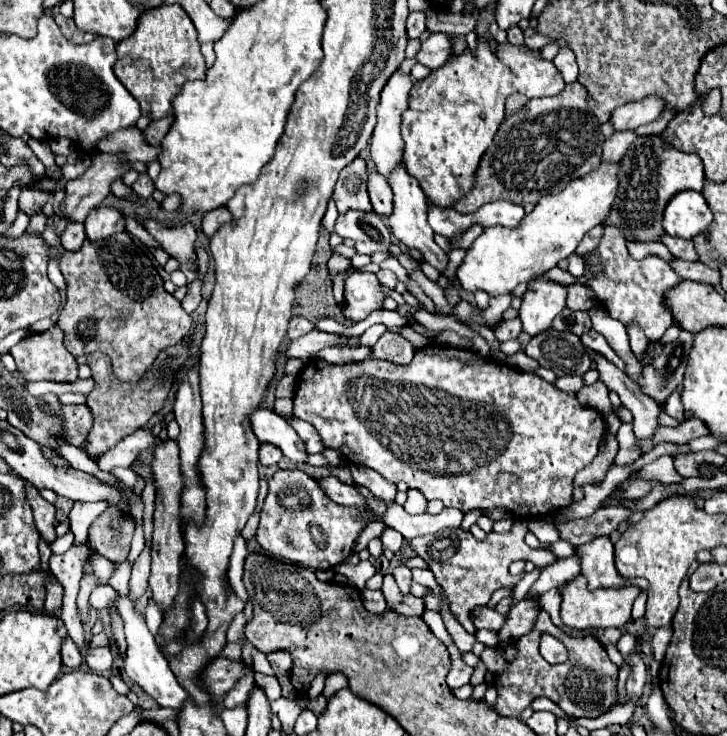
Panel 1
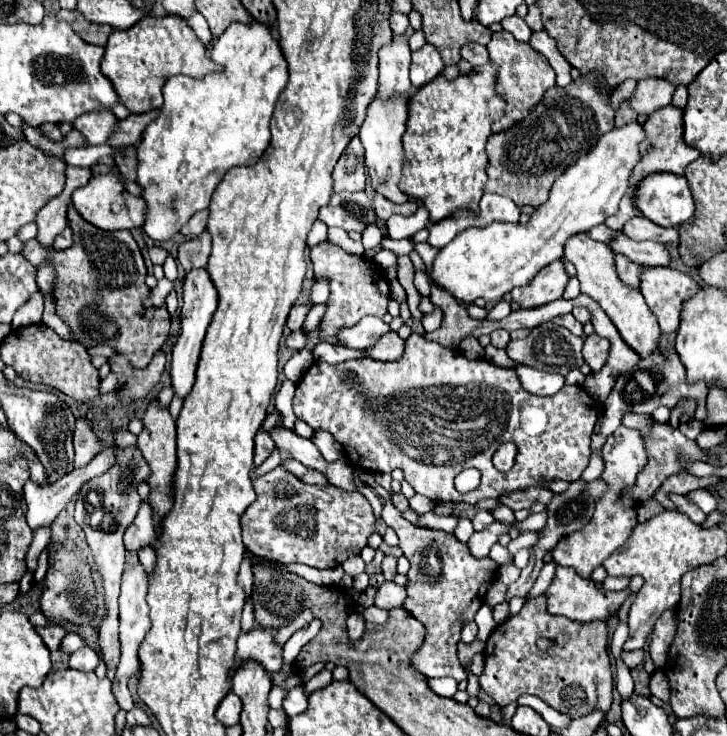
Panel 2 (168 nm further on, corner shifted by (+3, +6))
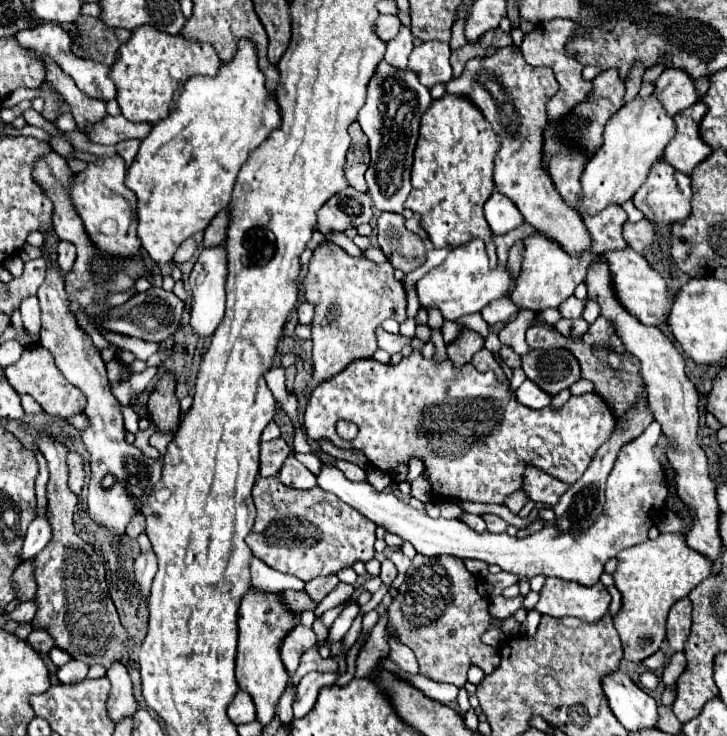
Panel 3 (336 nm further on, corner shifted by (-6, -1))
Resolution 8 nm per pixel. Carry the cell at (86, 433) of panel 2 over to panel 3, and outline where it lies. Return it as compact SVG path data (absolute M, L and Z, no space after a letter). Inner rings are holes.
M68 453L68 471L70 471L70 477L68 477L68 487L70 491L74 491L76 495L80 495L80 489L82 489L82 483L84 483L84 465L82 465L82 457L78 453Z

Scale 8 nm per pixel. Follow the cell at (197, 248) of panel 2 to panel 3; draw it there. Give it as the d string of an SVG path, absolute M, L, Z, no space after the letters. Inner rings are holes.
M228 209L220 211L216 219L206 227L204 231L204 247L214 247L220 245L226 239L226 227L230 225L230 213Z

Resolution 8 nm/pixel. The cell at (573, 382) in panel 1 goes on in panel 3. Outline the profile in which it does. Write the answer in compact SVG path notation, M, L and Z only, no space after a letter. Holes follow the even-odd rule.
M524 381L518 389L516 389L516 399L518 403L530 407L530 409L542 409L542 407L548 407L552 397L546 395L544 391L540 391L532 381Z

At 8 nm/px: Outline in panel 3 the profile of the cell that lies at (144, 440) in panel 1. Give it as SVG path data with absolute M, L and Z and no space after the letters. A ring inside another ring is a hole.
M36 517L26 533L26 539L22 543L22 551L18 553L22 561L28 561L32 557L38 555L38 551L42 551L50 541L50 525L48 525L48 517Z

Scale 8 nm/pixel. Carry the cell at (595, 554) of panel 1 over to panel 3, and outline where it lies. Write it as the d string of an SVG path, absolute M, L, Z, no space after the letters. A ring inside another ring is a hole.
M654 421L646 427L646 431L638 439L622 445L622 451L618 453L618 459L606 479L604 511L590 529L578 533L558 531L554 525L544 525L538 533L526 539L494 535L490 531L476 533L474 529L470 529L466 523L458 519L444 519L444 517L432 519L426 513L396 499L394 493L376 491L370 483L348 481L342 475L342 471L326 463L322 463L322 471L318 475L318 487L334 493L338 499L358 509L378 527L384 527L388 533L398 535L404 541L410 541L414 549L426 557L454 555L464 561L478 559L488 565L498 565L502 571L514 573L520 579L544 575L544 577L560 577L566 581L576 581L580 585L594 585L604 573L604 563L608 559L648 539L648 531L656 521L656 509L664 509L666 505L668 491L662 485L664 483L662 467L658 467L660 463L652 451L658 437L660 437L660 427Z

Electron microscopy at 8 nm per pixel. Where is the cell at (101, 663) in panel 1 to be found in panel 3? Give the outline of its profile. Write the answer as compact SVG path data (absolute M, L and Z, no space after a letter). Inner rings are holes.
M68 661L66 665L62 665L56 671L60 683L78 683L78 681L84 681L86 673L88 673L88 665L80 663L80 661Z

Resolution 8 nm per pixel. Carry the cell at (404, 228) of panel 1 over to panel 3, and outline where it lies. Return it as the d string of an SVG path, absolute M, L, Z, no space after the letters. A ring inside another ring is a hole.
M382 61L376 67L374 79L368 83L366 103L358 113L358 123L370 139L370 169L366 171L368 195L374 201L374 207L380 211L403 212L404 201L410 193L410 171L412 171L412 153L418 139L420 117L430 107L430 91L420 85L414 71L398 71L390 63ZM386 197L386 199L380 199ZM394 197L394 201L392 201Z

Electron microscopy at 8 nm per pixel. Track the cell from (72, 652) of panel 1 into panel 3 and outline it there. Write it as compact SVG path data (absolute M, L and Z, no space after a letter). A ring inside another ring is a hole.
M42 629L32 631L32 633L28 635L26 643L30 643L30 647L34 647L42 657L44 657L44 655L48 655L48 651L54 647L52 637L50 637L50 635L46 635L46 631L42 631Z

